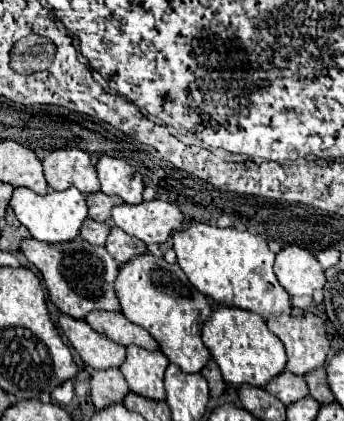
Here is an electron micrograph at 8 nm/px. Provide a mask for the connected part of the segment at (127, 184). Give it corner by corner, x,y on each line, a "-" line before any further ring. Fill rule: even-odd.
104,154
98,164
98,178
102,192
108,196
120,196
126,204
140,204
142,202
142,176
124,160

